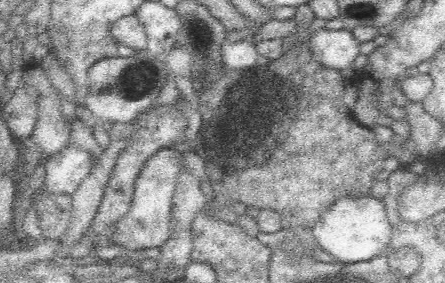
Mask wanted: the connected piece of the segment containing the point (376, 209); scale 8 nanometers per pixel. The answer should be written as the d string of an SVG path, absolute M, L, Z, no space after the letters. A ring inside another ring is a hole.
M373 195L344 196L338 198L328 210L321 213L320 218L312 228L312 234L318 246L330 252L338 262L368 261L387 250L390 238L390 223L385 211L383 200ZM352 248L352 254L350 254Z

